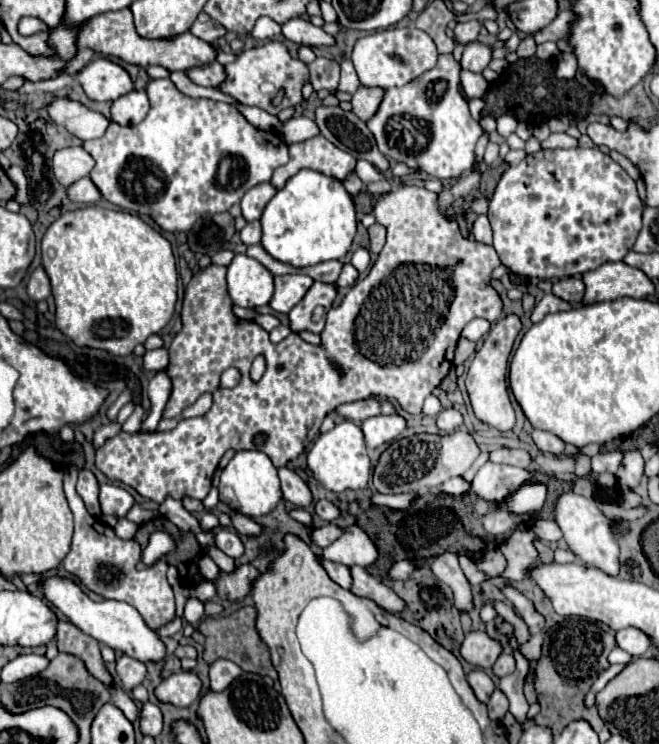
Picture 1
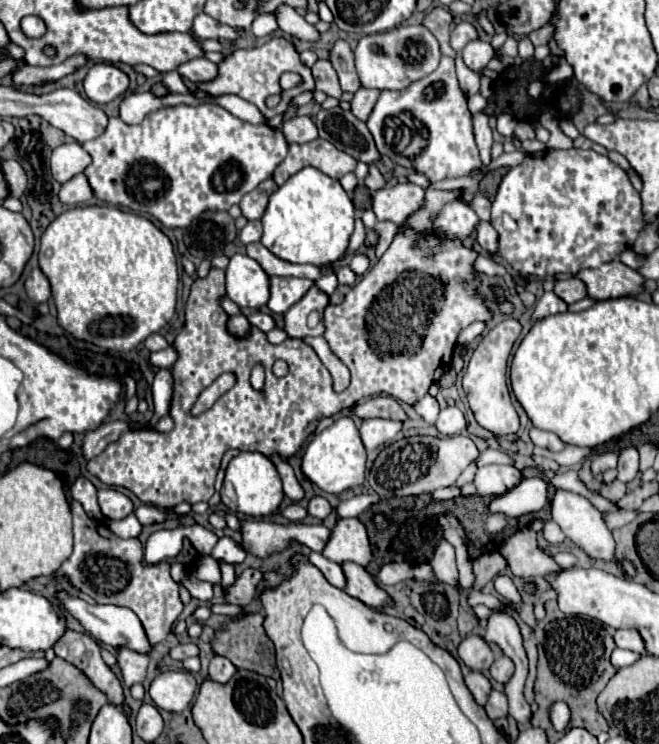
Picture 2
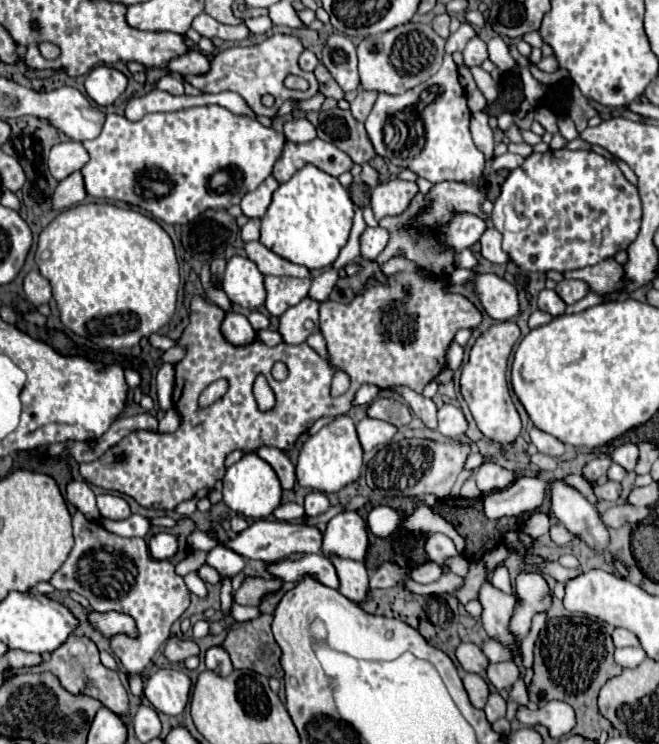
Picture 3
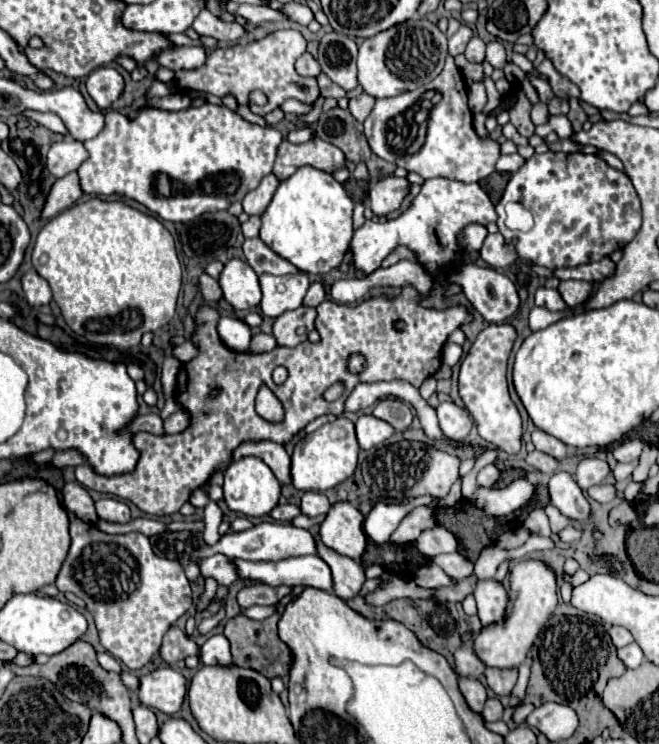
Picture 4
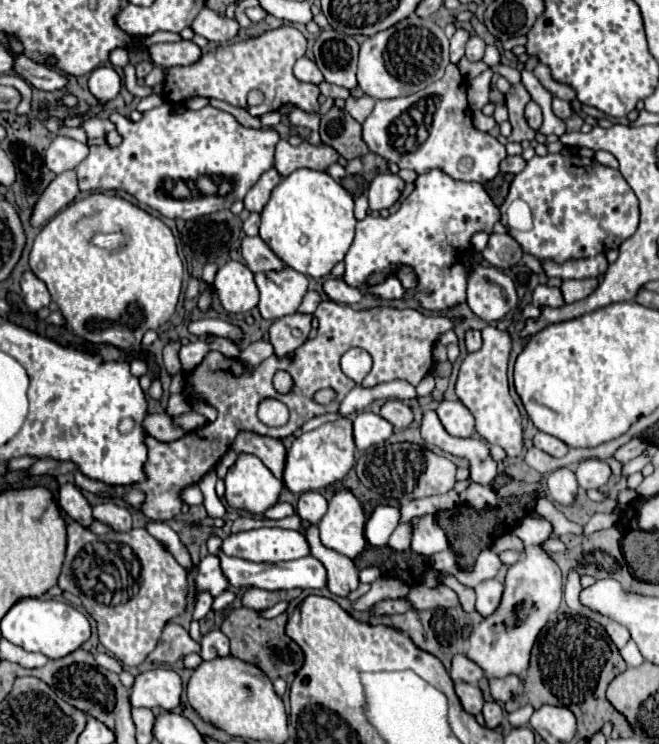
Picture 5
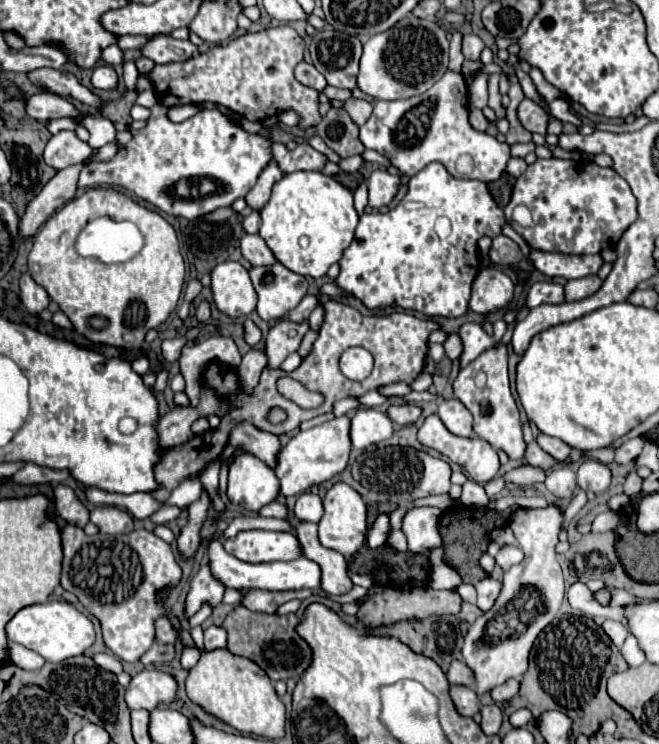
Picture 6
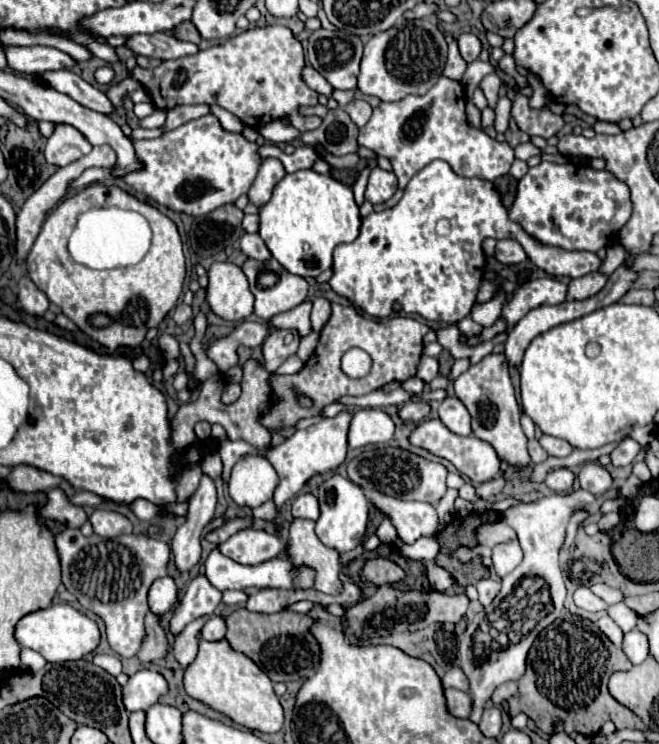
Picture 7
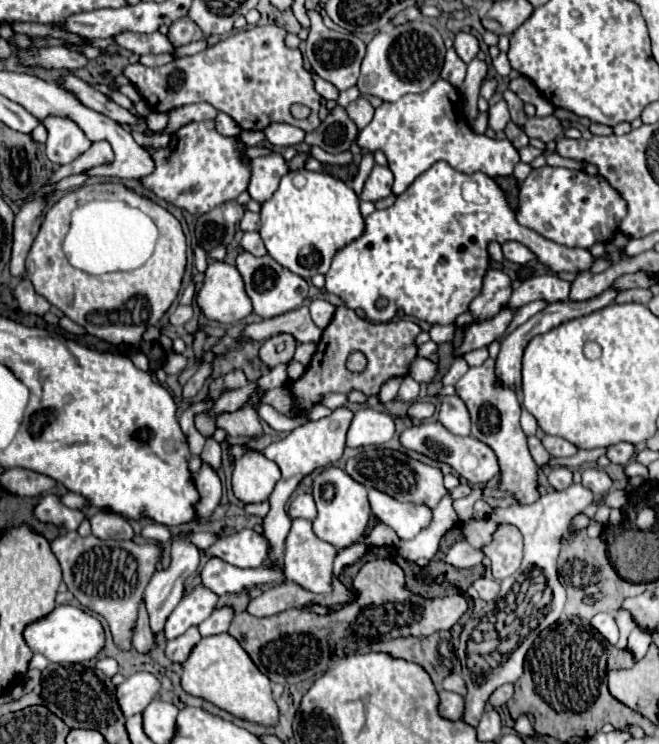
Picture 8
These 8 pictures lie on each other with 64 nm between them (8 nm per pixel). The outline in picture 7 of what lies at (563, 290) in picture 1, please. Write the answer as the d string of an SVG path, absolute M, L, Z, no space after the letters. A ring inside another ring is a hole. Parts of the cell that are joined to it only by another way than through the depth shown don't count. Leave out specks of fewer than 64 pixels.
M592 272L592 274L586 274L582 278L574 278L570 284L568 284L568 298L570 300L584 300L584 298L590 298L594 296L596 292L600 292L606 284L606 276L602 276L600 272Z

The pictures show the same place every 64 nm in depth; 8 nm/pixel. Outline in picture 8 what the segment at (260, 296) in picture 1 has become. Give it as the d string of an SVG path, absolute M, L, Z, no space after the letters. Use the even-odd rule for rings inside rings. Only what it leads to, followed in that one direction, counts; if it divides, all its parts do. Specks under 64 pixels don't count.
M212 262L204 276L206 280L196 300L210 320L232 324L252 312L252 302L244 290L244 280L236 266Z

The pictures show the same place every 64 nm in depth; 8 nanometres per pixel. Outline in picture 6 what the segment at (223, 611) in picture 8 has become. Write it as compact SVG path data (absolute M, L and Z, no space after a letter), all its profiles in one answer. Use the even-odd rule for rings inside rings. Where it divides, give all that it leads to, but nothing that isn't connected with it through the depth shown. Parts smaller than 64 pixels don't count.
M210 626L204 630L204 648L206 650L216 650L216 648L226 648L226 632L220 626Z

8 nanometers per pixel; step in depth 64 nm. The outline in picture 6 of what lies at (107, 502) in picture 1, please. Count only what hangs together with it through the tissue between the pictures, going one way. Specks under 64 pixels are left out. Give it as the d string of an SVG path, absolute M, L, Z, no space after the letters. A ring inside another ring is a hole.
M96 506L90 512L90 520L100 528L102 534L128 534L134 530L132 516L114 506Z

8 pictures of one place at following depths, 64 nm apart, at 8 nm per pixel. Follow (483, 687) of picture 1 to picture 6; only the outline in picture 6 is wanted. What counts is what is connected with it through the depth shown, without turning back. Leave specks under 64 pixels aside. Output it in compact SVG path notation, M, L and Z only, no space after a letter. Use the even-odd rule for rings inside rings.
M452 686L450 694L452 694L452 700L456 704L456 710L462 716L474 716L476 712L480 712L480 698L472 688L468 688L468 686Z

